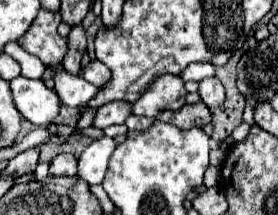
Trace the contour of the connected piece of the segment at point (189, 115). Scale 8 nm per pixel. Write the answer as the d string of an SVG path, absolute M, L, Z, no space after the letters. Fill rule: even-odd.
M197 101L195 105L185 105L177 111L163 111L157 115L159 121L173 123L179 129L193 129L193 127L205 127L211 123L211 111L205 107L205 103Z

